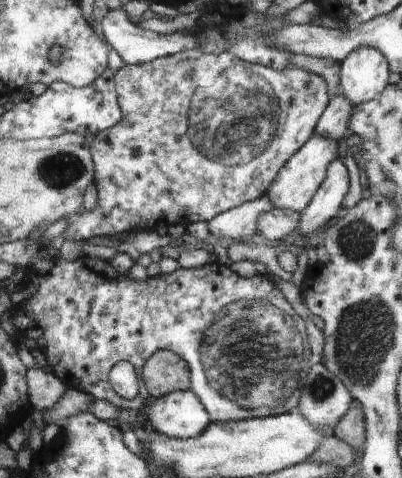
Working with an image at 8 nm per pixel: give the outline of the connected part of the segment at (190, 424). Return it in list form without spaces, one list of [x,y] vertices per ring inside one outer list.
[[[191,390],[173,391],[152,403],[149,409],[152,426],[170,438],[200,437],[212,424],[201,400]]]

